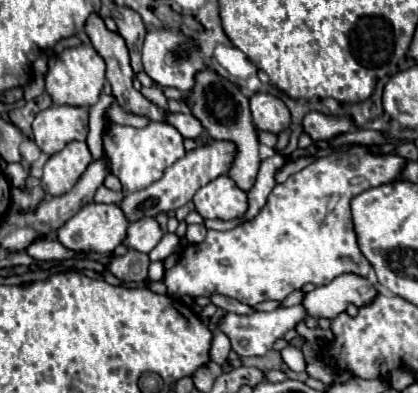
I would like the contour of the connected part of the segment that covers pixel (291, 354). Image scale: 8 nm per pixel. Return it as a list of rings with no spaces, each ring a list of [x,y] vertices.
[[[286,346],[282,352],[282,360],[286,362],[286,366],[294,372],[302,372],[306,368],[306,360],[304,360],[304,354],[298,350],[298,348],[292,348],[292,346]]]

